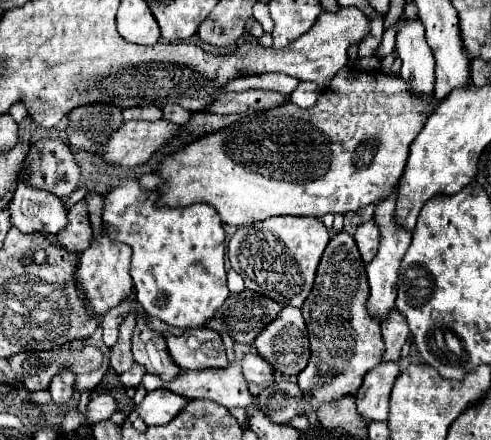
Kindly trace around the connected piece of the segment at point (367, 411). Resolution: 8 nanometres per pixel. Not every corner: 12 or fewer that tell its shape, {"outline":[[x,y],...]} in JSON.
{"outline":[[399,364],[375,366],[355,394],[363,420],[385,420]]}

